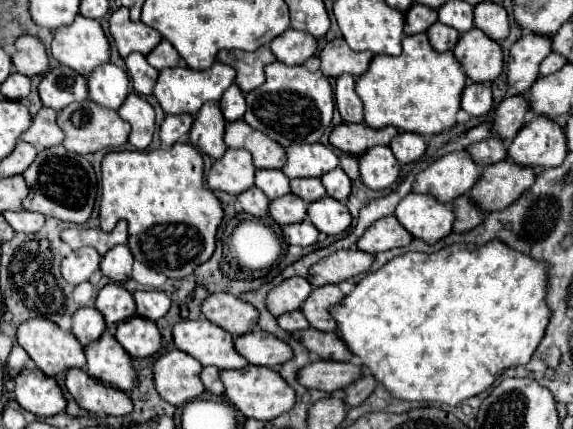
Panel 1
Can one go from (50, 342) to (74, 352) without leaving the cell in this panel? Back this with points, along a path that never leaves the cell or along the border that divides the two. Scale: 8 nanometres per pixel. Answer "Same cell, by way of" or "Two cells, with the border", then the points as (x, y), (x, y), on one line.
Same cell, by way of (62, 351)

